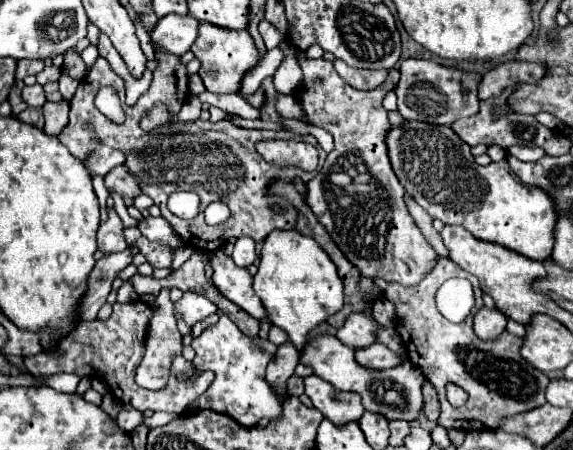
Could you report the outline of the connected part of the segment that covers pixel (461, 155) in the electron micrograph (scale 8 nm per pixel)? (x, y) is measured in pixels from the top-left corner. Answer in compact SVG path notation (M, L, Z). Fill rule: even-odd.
M407 120L401 128L391 128L387 146L399 182L431 218L449 226L463 226L475 238L509 246L509 250L537 262L551 258L557 222L555 202L545 190L521 184L507 160L479 166L473 160L471 146L449 126L429 126L413 120Z

